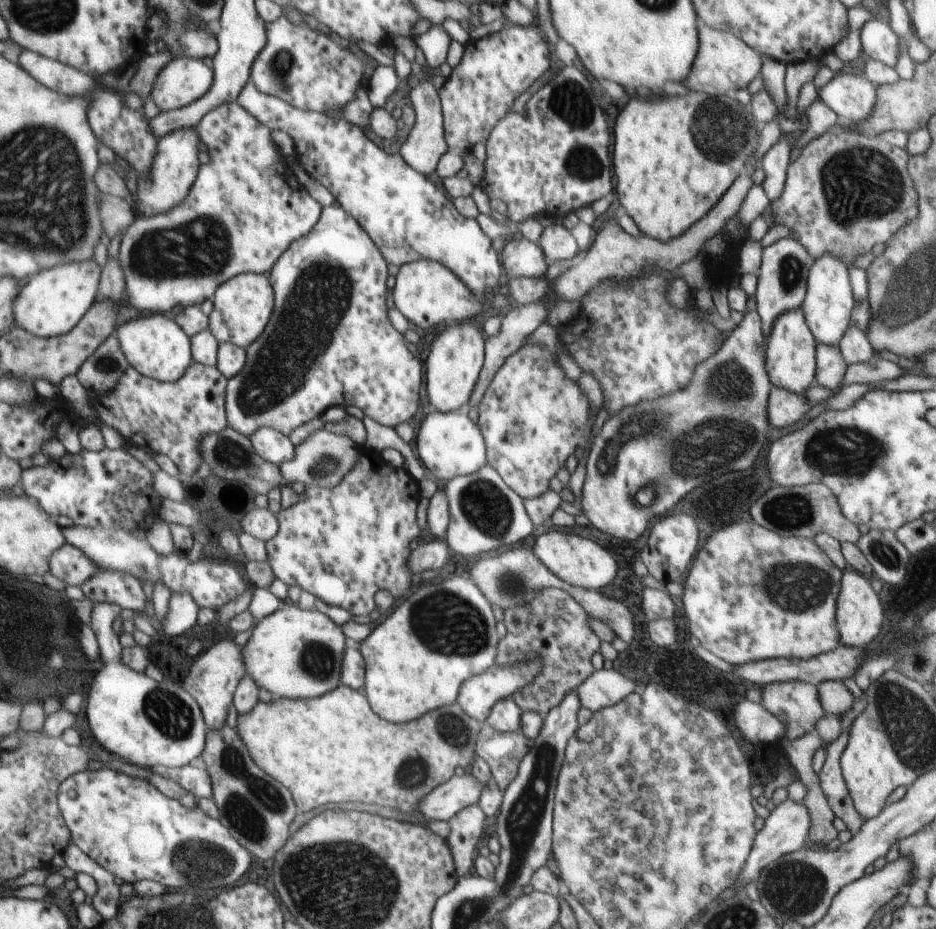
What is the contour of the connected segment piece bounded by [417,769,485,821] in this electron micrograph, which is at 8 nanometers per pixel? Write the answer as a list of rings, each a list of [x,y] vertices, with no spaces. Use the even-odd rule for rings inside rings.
[[[468,769],[464,775],[454,775],[444,784],[431,790],[424,799],[421,799],[417,811],[420,811],[428,821],[449,821],[459,810],[478,803],[484,787],[485,784],[480,782]]]

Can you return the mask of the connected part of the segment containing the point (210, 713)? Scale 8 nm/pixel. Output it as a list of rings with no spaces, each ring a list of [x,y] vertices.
[[[222,640],[198,655],[193,662],[188,676],[179,682],[179,686],[197,699],[204,713],[205,723],[208,729],[219,729],[226,723],[226,712],[241,679],[247,674],[247,666],[243,659],[243,648],[232,640]]]

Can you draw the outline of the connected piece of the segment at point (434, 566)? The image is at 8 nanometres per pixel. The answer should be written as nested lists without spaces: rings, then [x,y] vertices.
[[[445,537],[437,540],[425,538],[422,544],[418,545],[416,550],[412,550],[412,554],[408,556],[410,560],[407,569],[412,575],[428,570],[440,571],[442,567],[448,567],[449,551],[451,549]]]

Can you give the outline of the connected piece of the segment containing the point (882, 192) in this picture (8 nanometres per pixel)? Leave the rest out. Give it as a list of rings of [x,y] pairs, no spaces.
[[[839,131],[835,134],[824,133],[816,137],[806,146],[803,146],[798,158],[788,165],[787,179],[781,197],[770,203],[774,210],[774,216],[776,216],[776,224],[784,224],[792,228],[796,234],[794,239],[800,241],[800,244],[804,246],[814,260],[826,253],[832,253],[834,256],[840,257],[848,266],[851,266],[857,256],[870,252],[876,244],[886,244],[900,226],[908,224],[918,214],[919,196],[907,169],[909,157],[907,149],[900,149],[886,141],[881,141],[880,137],[868,137],[852,131]]]

